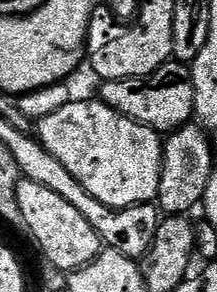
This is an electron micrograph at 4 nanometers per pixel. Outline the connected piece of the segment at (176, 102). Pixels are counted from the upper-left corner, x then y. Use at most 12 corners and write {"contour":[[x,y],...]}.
{"contour":[[193,70],[101,81],[103,104],[162,135],[195,117]]}

